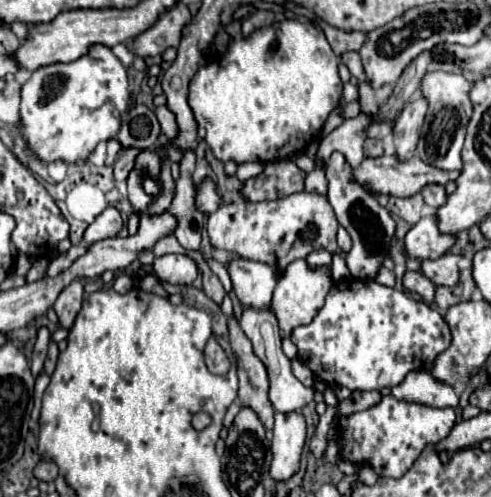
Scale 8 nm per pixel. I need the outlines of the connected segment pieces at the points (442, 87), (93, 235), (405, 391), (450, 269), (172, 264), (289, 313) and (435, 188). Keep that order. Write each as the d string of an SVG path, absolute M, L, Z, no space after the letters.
M443 71L427 73L421 83L421 93L429 101L429 113L421 129L421 141L417 143L419 157L425 163L431 163L443 171L459 171L463 167L461 149L465 139L465 127L471 119L471 101L469 101L469 83L463 75L451 75Z
M107 207L83 233L83 243L87 245L93 245L95 241L101 241L101 239L109 239L109 237L115 237L123 227L123 221L121 221L121 215L115 207Z
M413 371L405 377L403 383L391 389L391 395L399 401L421 403L429 407L457 407L459 397L455 395L453 387L447 383L435 383L427 371Z
M445 253L439 259L423 261L421 263L423 275L429 277L433 281L433 285L449 285L451 287L459 281L459 267L457 267L459 259L461 259L461 255Z
M163 255L153 261L153 273L173 285L191 285L199 269L189 255Z
M297 259L295 263L287 265L287 271L283 271L283 277L279 279L275 293L273 293L273 313L279 321L281 335L289 337L291 331L299 325L307 325L317 315L319 307L323 307L323 301L333 285L333 279L329 277L327 267L309 267L305 259Z
M433 183L431 187L423 187L421 195L423 195L425 203L427 203L429 207L433 207L433 209L441 207L441 205L445 203L445 199L447 199L447 193L445 193L443 185L437 185L437 183Z

